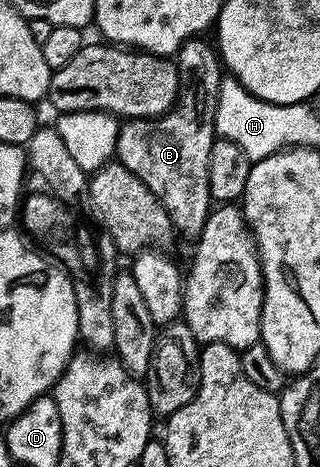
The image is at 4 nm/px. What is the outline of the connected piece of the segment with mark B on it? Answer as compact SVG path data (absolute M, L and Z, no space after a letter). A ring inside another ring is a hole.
M205 38L181 45L175 57L181 89L171 111L155 120L130 120L117 133L116 159L155 194L167 210L178 237L196 241L211 211L208 190L208 159L215 139L215 114L221 93L223 65L218 49ZM210 44L210 45L209 45ZM222 72L222 73L221 73Z

